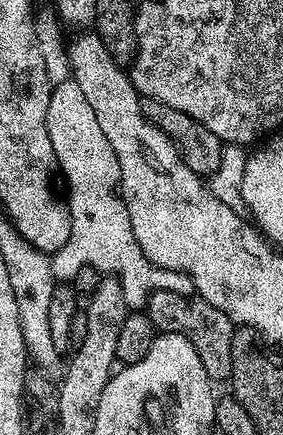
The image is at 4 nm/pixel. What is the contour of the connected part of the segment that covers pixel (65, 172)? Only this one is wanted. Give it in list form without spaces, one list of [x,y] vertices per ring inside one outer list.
[[[64,78],[52,88],[46,111],[46,130],[49,131],[56,166],[67,185],[65,200],[70,211],[69,237],[51,257],[51,274],[56,282],[70,282],[83,266],[91,266],[103,275],[117,273],[124,297],[133,307],[142,306],[149,294],[157,290],[190,294],[193,286],[186,273],[153,265],[141,250],[120,195],[112,145],[74,78]]]

